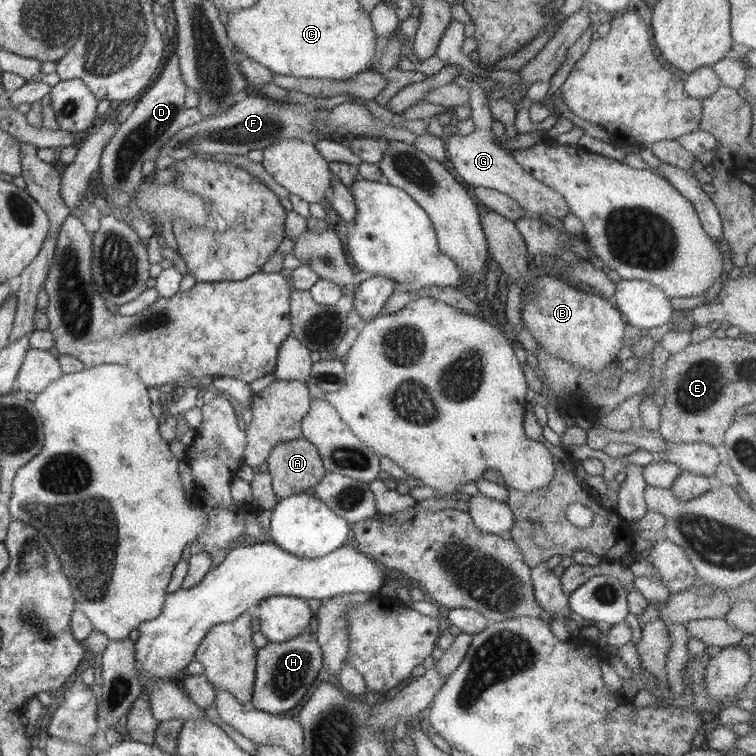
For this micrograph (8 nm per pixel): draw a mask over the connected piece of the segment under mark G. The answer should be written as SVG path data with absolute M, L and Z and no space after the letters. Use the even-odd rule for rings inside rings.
M467 84L468 105L470 107L470 118L473 122L473 131L467 135L454 134L449 137L445 144L439 137L430 134L427 130L423 135L417 135L413 142L415 149L423 152L429 158L441 163L445 157L453 166L453 171L461 180L465 180L468 185L482 185L485 188L496 189L497 192L503 192L515 200L521 208L524 208L526 214L545 214L551 218L562 219L569 212L567 203L553 189L545 184L535 180L527 172L523 171L511 152L498 146L495 143L495 136L491 133L492 118L489 114L488 100L484 90L478 84ZM446 149L446 156L445 156Z

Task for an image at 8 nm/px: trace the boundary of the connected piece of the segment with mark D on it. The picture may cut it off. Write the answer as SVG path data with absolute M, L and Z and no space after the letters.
M173 54L162 66L151 86L134 106L132 112L124 122L121 122L115 134L109 138L105 148L101 151L99 161L100 182L108 202L110 211L115 213L125 224L129 224L139 239L148 240L154 235L153 228L129 204L131 194L142 180L141 164L147 160L155 160L159 148L167 138L171 138L181 127L192 125L201 120L199 112L188 111L184 106L186 92L183 79L178 67L178 58Z

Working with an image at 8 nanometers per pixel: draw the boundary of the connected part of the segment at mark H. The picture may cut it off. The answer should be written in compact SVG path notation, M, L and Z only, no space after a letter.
M306 629L301 635L288 641L267 643L257 649L251 702L253 710L269 715L284 715L291 710L307 692L317 672L322 667L322 654L316 639Z

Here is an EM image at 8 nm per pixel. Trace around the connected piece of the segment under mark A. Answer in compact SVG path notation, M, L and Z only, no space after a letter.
M304 439L279 442L266 462L277 500L314 488L325 472L316 449Z

